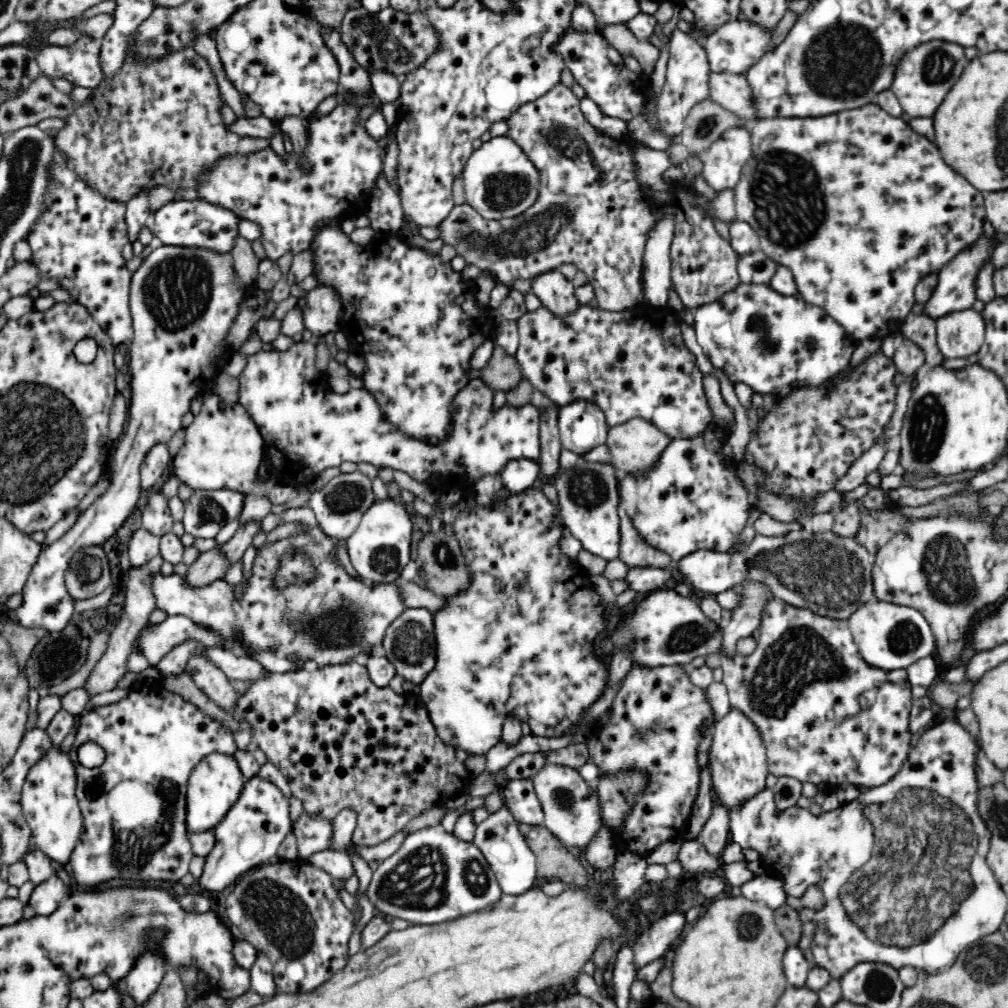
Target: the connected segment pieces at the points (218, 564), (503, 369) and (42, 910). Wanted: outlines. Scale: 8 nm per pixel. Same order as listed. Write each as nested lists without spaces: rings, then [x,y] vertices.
[[[216,546],[198,555],[189,566],[185,581],[192,586],[208,586],[215,580],[223,580],[231,564],[223,548]]]
[[[494,347],[491,360],[481,370],[481,379],[488,385],[488,388],[497,393],[512,391],[517,388],[524,378],[517,358],[508,354],[504,348]]]
[[[54,874],[33,888],[29,905],[34,908],[36,915],[48,916],[60,906],[66,896],[68,894],[64,882]]]

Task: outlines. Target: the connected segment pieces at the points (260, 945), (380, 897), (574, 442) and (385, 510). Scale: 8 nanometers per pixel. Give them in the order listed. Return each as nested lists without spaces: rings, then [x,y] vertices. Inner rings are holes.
[[[286,860],[250,870],[241,876],[227,895],[225,905],[230,922],[244,934],[246,942],[270,959],[278,993],[312,992],[346,966],[354,917],[336,891],[338,887],[344,886],[345,882],[333,878],[307,861]]]
[[[441,825],[408,833],[400,847],[390,857],[378,861],[377,867],[365,892],[367,900],[388,918],[403,918],[412,925],[445,923],[460,916],[486,910],[494,906],[503,894],[495,873],[491,871],[490,863],[476,844],[456,838],[454,833],[444,831]]]
[[[572,402],[562,406],[558,413],[562,448],[577,455],[607,444],[608,423],[604,413],[592,402]]]
[[[387,499],[374,503],[362,516],[353,534],[344,541],[350,562],[362,579],[375,583],[392,583],[400,578],[402,568],[410,562],[412,522],[400,503]]]

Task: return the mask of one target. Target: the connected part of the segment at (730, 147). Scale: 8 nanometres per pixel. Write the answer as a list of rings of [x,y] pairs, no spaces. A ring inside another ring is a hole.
[[[732,126],[720,134],[718,140],[701,156],[703,178],[716,190],[734,189],[740,180],[741,170],[752,156],[749,126]]]

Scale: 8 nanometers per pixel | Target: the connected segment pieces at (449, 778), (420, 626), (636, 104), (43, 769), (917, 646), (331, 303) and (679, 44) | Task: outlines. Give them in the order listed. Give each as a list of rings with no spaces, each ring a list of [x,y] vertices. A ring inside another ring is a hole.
[[[350,661],[349,663],[339,665],[326,665],[321,669],[314,671],[305,669],[280,672],[266,672],[260,678],[248,678],[249,686],[243,694],[236,692],[236,704],[230,710],[232,717],[238,721],[246,721],[250,725],[250,733],[254,741],[260,748],[269,762],[278,768],[278,771],[286,778],[288,785],[291,786],[292,795],[303,803],[303,813],[311,818],[333,820],[342,810],[352,810],[357,815],[356,828],[351,836],[351,842],[360,846],[376,846],[384,840],[394,836],[396,832],[402,831],[402,828],[412,820],[418,817],[426,810],[433,807],[440,807],[456,794],[465,792],[468,786],[473,782],[469,771],[464,762],[456,757],[456,750],[442,741],[438,737],[437,728],[431,721],[428,709],[421,699],[420,695],[406,695],[405,693],[395,692],[391,687],[380,688],[376,686],[370,677],[364,663]]]
[[[408,608],[386,628],[383,636],[385,657],[394,665],[396,674],[414,684],[421,684],[430,674],[436,662],[436,639],[434,639],[434,625],[432,612],[426,608]]]
[[[568,26],[564,36],[558,40],[556,50],[563,57],[577,83],[584,88],[587,98],[592,98],[602,112],[612,118],[621,118],[628,122],[636,114],[645,111],[648,96],[650,96],[650,74],[636,74],[626,68],[623,57],[596,30],[578,32],[573,26]]]
[[[53,746],[42,759],[30,768],[20,792],[21,808],[25,822],[31,828],[36,848],[56,862],[68,862],[83,832],[83,817],[77,798],[76,766],[70,752]]]
[[[878,600],[864,602],[847,618],[847,623],[863,659],[884,671],[905,669],[916,660],[935,654],[934,633],[915,608]]]
[[[329,286],[316,287],[304,297],[306,306],[301,310],[303,326],[318,338],[339,329],[342,304],[337,293]]]
[[[674,28],[666,41],[669,46],[670,59],[667,63],[665,82],[655,106],[654,116],[658,127],[674,137],[682,132],[684,119],[688,116],[690,109],[699,101],[710,96],[711,68],[702,43],[690,33]]]

